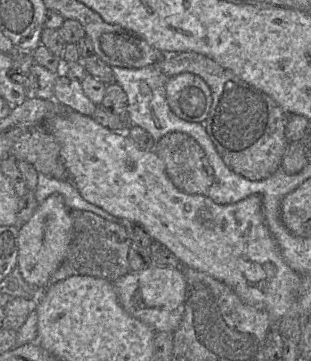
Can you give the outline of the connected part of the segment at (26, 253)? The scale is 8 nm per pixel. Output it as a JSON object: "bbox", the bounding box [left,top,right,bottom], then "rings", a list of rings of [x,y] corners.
{"bbox":[17,193,74,289],"rings":[[[53,193],[38,205],[32,217],[19,227],[17,267],[24,280],[37,289],[44,289],[49,278],[66,258],[74,238],[70,210],[61,194]]]}

